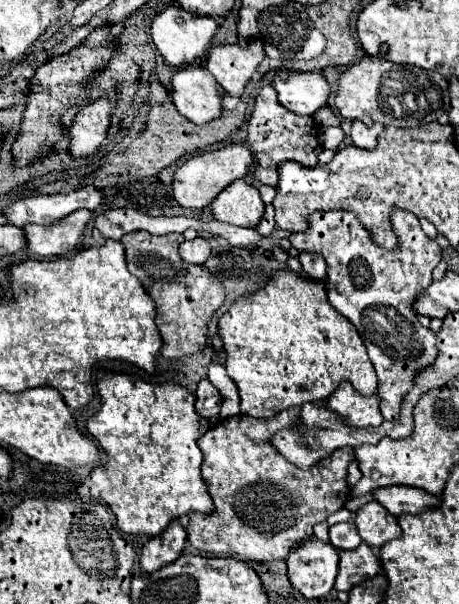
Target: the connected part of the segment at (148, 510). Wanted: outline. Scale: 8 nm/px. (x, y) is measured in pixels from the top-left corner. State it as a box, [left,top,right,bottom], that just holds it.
[79,373,215,537]

